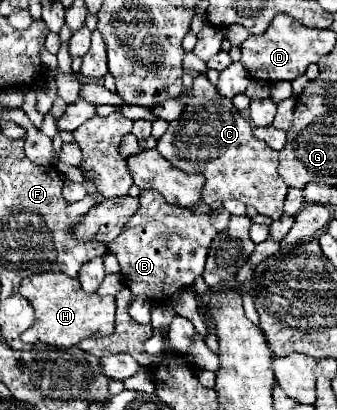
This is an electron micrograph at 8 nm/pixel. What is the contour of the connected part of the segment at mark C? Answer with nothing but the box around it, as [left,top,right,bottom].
[157,72,289,220]

